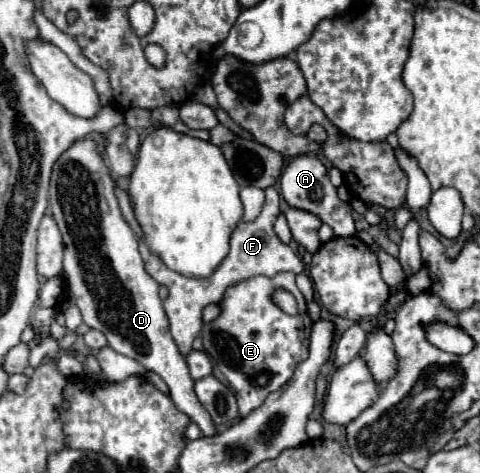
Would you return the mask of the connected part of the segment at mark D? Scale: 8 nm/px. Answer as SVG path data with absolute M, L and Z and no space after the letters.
M89 137L75 141L53 165L49 205L63 235L63 269L67 273L67 287L77 299L83 323L91 329L103 331L109 347L117 353L123 353L139 361L147 371L161 375L171 389L175 407L197 423L205 437L211 437L217 429L211 415L195 397L195 381L189 375L185 357L179 353L169 333L169 321L157 293L159 285L145 271L139 253L139 239L121 215L115 187L117 185L97 149L97 143Z

